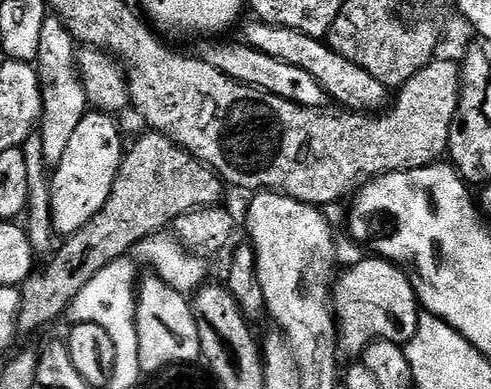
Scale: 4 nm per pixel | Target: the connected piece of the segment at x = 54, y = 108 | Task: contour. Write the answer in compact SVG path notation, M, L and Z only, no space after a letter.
M56 16L45 17L34 66L39 74L40 92L43 94L43 114L40 116L38 135L42 140L43 156L50 166L60 164L75 127L89 107L88 96L76 66L75 53L76 41L63 21Z

